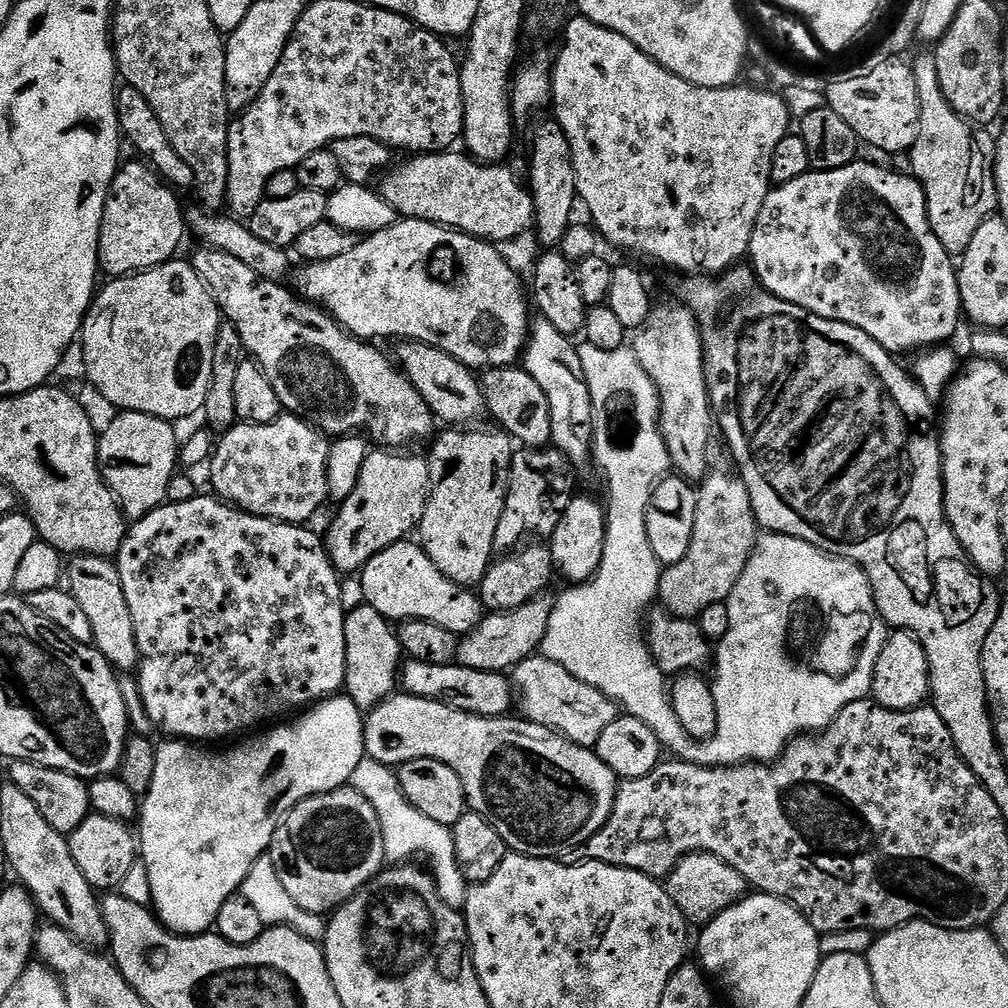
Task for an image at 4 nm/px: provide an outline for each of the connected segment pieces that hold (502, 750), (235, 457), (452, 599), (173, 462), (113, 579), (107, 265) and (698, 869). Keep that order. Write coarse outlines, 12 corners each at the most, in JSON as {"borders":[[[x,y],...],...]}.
{"borders":[[[393,694],[367,759],[430,758],[509,853],[551,860],[610,818],[618,778],[523,718]],[[307,420],[237,422],[210,469],[219,499],[281,524],[328,498],[329,437]],[[408,538],[358,573],[363,603],[393,622],[467,636],[486,615]],[[121,411],[100,472],[125,521],[167,501],[181,445],[169,421]],[[73,555],[66,587],[117,673],[140,663],[115,559]],[[155,168],[117,171],[100,227],[112,278],[167,264],[186,236]],[[691,852],[666,877],[689,925],[749,895],[734,866]]]}

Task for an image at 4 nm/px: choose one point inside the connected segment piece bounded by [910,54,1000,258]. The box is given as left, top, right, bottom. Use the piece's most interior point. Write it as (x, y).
(953, 159)

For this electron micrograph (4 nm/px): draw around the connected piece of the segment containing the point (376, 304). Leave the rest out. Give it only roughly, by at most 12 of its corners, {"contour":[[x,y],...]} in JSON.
{"contour":[[397,219],[299,295],[365,342],[511,368],[526,284],[497,245]]}

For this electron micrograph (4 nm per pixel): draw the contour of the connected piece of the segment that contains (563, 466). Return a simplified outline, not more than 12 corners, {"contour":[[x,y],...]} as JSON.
{"contour":[[555,447],[512,458],[495,551],[551,537],[577,495]]}

